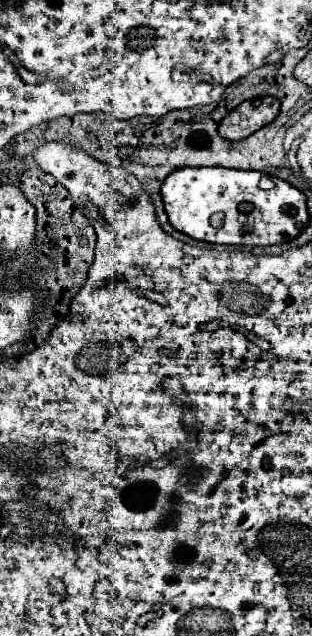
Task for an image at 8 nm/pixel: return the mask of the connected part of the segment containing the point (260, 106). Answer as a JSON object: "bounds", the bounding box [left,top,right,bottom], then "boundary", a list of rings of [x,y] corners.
{"bounds":[218,97,280,141],"boundary":[[[276,97],[250,99],[250,101],[240,103],[220,121],[218,133],[230,141],[246,139],[254,131],[274,121],[278,113],[280,113],[280,101]]]}

